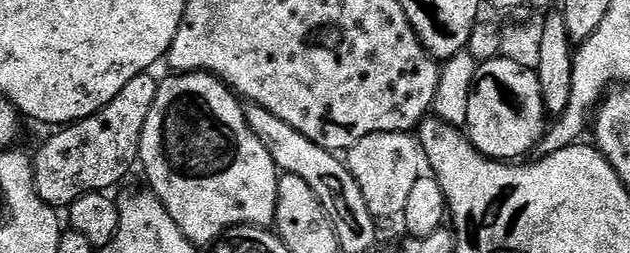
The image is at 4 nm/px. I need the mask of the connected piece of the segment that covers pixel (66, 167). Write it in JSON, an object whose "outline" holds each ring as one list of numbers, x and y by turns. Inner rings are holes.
{"outline":[[149,72,139,74,103,110,54,131,57,133,33,156,39,198,55,209,65,210,83,198,83,194,113,190,109,188,115,187,138,163,143,126,147,114,151,114,151,106,155,106,158,83,158,77]]}

